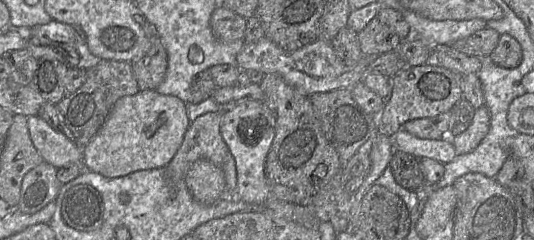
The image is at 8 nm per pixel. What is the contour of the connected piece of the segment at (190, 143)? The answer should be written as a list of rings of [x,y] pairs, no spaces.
[[[222,111],[208,112],[190,123],[180,148],[165,166],[167,178],[171,183],[184,181],[192,163],[199,159],[208,160],[222,168],[229,153],[220,132],[222,113]]]

